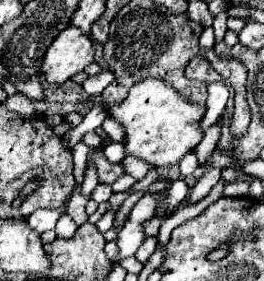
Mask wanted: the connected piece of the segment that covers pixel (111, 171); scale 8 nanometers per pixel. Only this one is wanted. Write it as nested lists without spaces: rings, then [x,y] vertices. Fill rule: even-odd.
[[[94,148],[92,152],[92,160],[98,168],[98,180],[102,184],[112,184],[114,180],[118,180],[120,176],[124,176],[124,170],[122,170],[122,164],[112,164],[106,160],[102,148]]]

